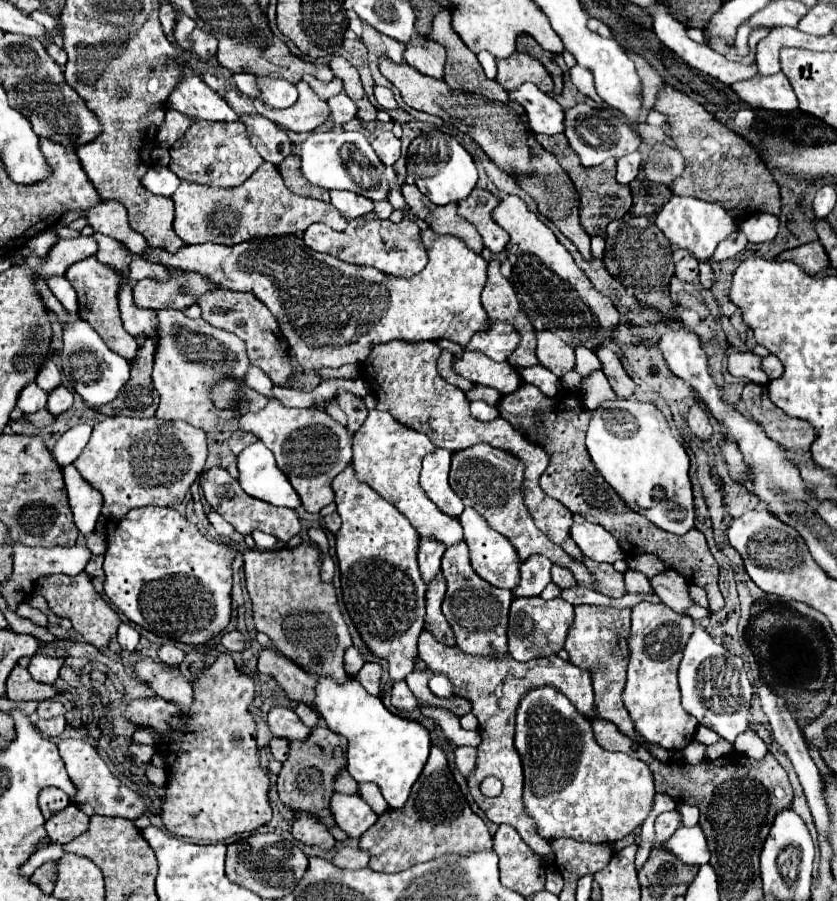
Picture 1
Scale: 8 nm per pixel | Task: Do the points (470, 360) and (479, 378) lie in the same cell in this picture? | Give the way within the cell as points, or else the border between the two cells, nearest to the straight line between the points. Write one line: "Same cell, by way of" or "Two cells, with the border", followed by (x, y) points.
Same cell, by way of (484, 375)

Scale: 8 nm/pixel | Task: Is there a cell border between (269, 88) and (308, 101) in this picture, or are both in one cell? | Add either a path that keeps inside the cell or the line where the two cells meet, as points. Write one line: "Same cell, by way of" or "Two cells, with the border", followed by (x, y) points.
Two cells, with the border (258, 98), (261, 99), (268, 107), (273, 107), (274, 109), (287, 109), (287, 107), (292, 107), (297, 102), (298, 91), (296, 88), (296, 84)

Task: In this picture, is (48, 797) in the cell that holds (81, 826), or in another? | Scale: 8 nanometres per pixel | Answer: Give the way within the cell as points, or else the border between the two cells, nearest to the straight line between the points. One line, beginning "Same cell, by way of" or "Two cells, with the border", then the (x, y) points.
Two cells, with the border (46, 820), (51, 819), (51, 817), (53, 817), (53, 815), (56, 815), (57, 813), (66, 811), (66, 808), (71, 803)

